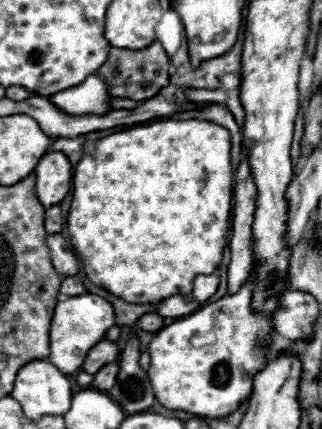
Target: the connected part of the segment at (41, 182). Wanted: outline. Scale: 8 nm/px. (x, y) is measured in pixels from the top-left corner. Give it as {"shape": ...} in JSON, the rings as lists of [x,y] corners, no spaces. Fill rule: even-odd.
{"shape":[[[47,152],[37,168],[37,196],[45,208],[59,204],[71,190],[71,164],[63,152]]]}

